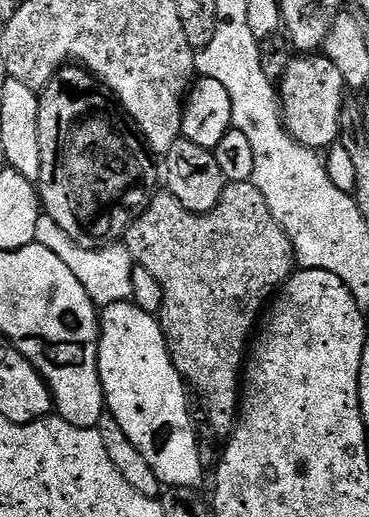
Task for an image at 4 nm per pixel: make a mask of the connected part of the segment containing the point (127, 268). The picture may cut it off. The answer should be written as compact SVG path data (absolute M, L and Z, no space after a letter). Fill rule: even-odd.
M46 215L40 216L37 241L49 251L53 251L57 259L61 259L61 263L65 263L65 267L69 267L69 271L77 275L77 283L85 287L87 294L95 300L96 306L106 307L132 300L131 275L136 264L132 261L126 244L108 243L104 249L86 249L81 247L79 241L65 235L65 231L61 231L61 227L57 227L57 223L53 223L53 219Z

